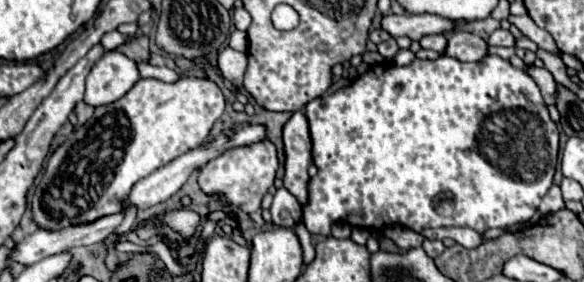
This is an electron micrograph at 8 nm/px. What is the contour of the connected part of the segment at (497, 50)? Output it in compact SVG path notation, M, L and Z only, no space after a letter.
M489 46L488 53L498 55L501 58L506 59L506 60L509 60L509 58L512 57L513 55L520 56L521 58L523 57L523 59L524 59L524 55L526 54L526 50L519 49L516 47L506 48L506 47Z

